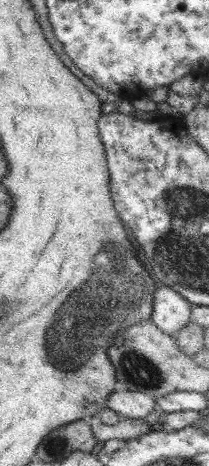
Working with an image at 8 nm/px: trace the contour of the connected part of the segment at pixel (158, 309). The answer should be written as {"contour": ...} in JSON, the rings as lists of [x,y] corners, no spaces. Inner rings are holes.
{"contour":[[[160,285],[153,300],[152,323],[165,334],[174,336],[191,322],[191,307],[183,295]]]}

